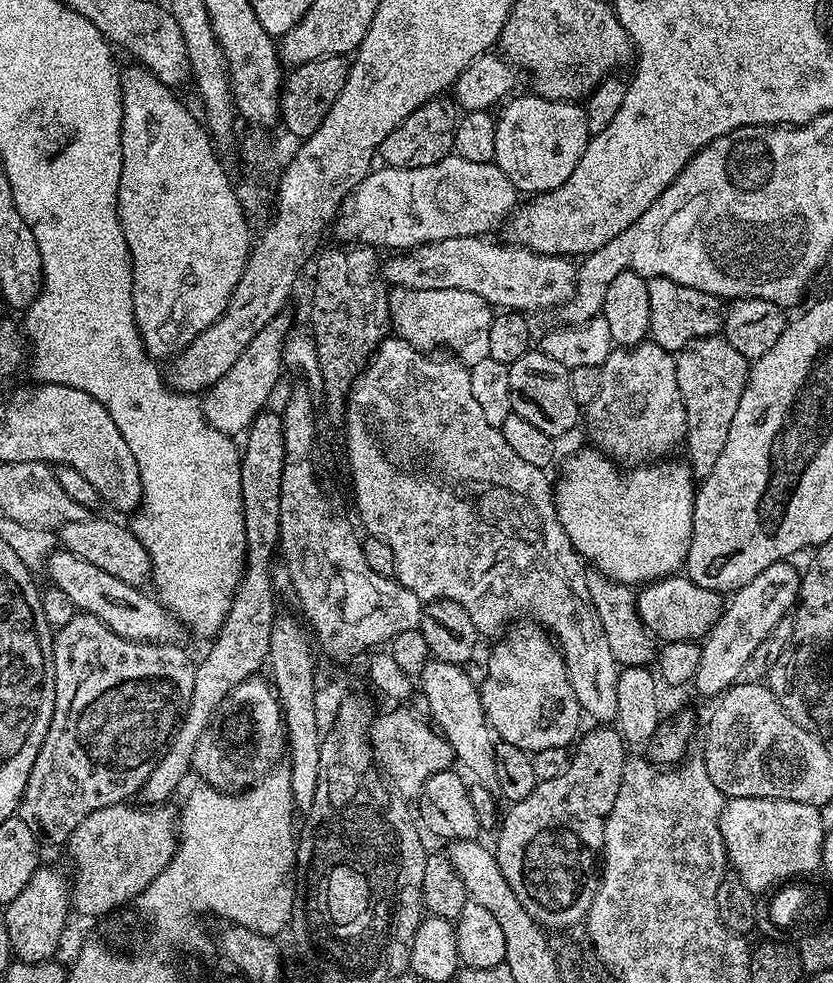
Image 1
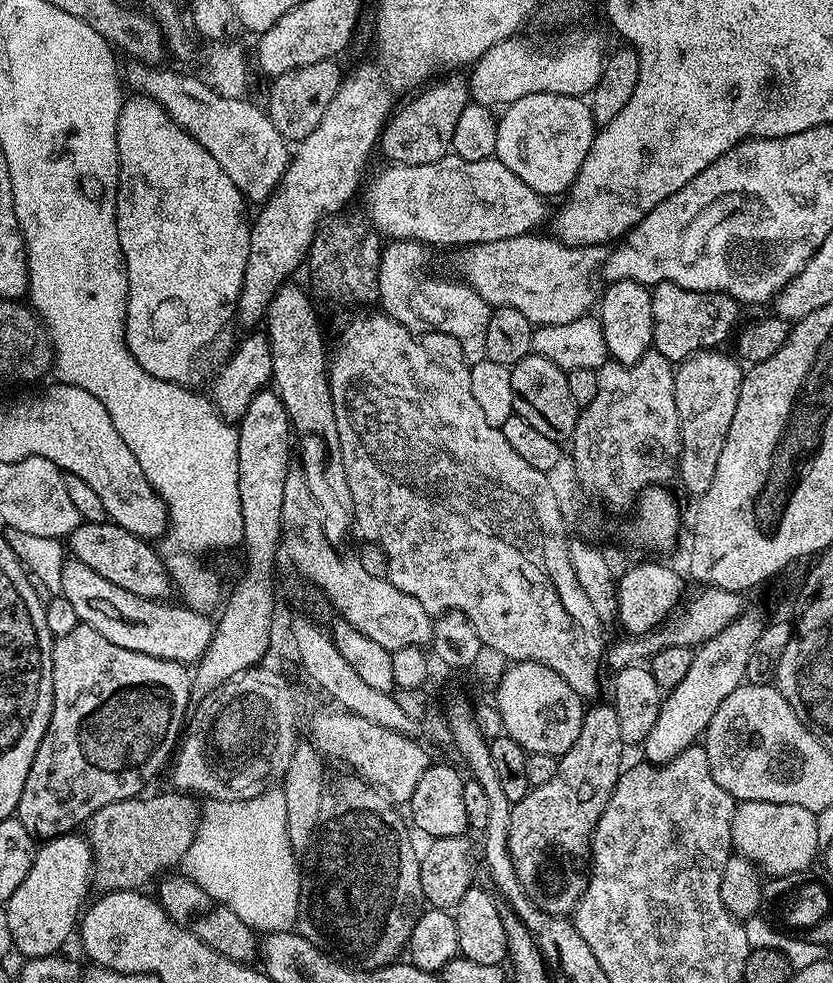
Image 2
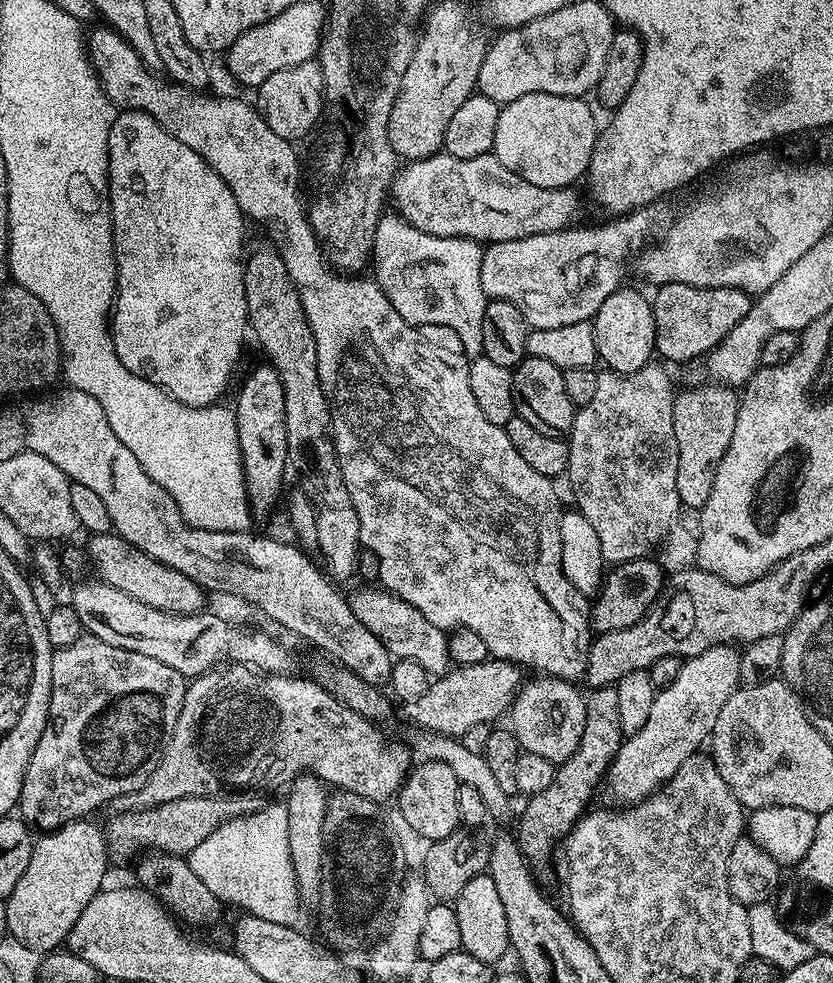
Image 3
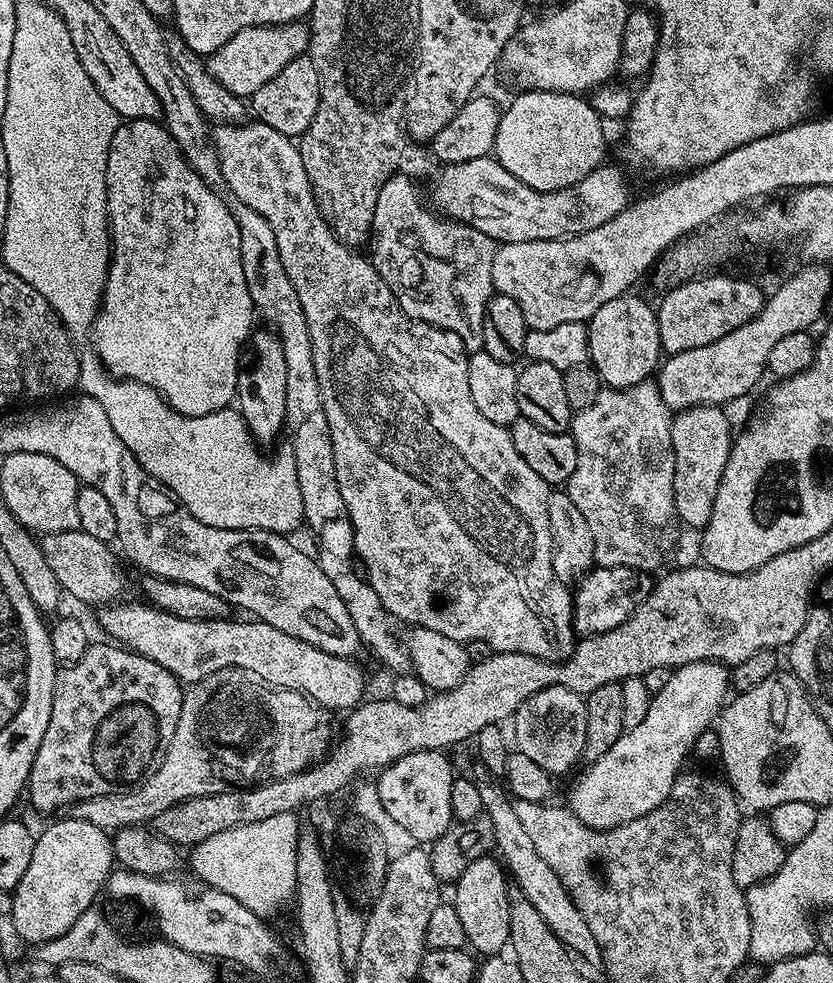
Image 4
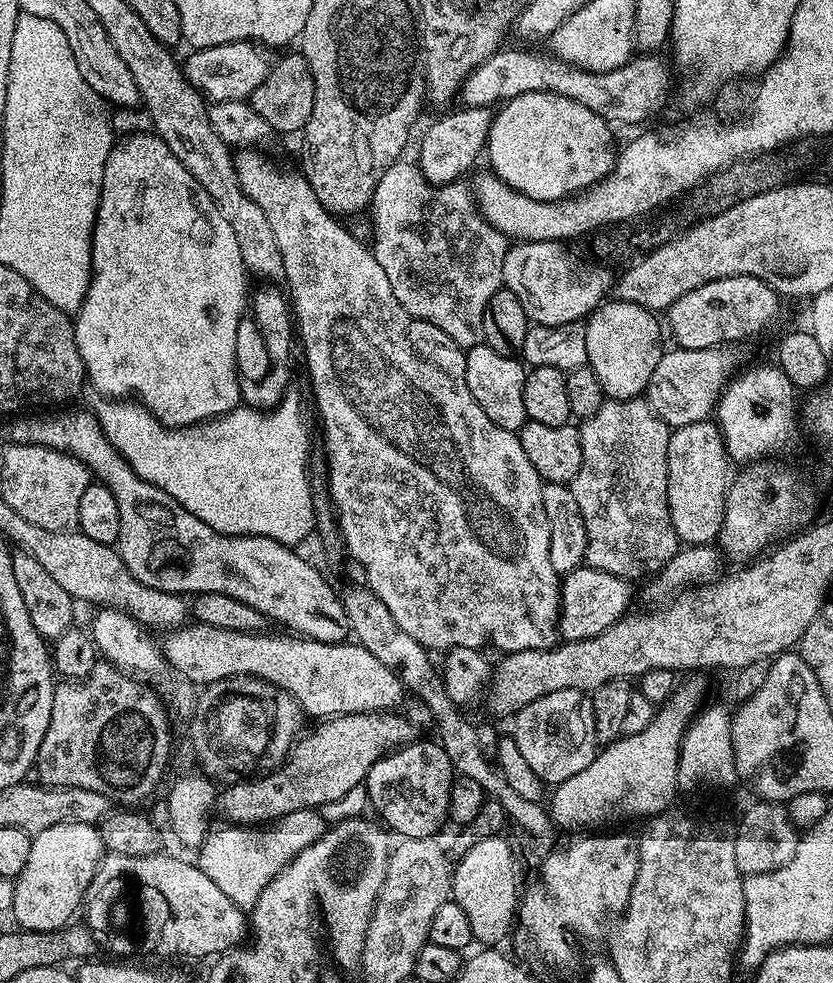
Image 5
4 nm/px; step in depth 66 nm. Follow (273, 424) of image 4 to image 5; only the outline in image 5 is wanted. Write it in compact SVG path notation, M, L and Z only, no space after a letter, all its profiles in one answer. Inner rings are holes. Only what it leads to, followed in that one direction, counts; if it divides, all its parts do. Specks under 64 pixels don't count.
M264 284L260 289L253 291L250 298L250 310L253 320L257 324L266 348L268 348L269 370L264 378L258 381L240 381L241 401L249 408L258 408L261 411L271 410L280 404L281 398L291 387L292 376L292 340L294 344L294 318L287 295L272 284Z

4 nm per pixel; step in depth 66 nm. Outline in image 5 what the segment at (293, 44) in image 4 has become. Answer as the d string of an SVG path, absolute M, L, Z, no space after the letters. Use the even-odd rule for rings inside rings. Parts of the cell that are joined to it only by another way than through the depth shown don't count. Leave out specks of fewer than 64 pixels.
M235 40L222 46L206 46L189 51L189 56L182 60L184 76L200 91L201 96L209 101L226 104L232 100L247 101L262 86L270 67L270 59L259 43L251 40Z

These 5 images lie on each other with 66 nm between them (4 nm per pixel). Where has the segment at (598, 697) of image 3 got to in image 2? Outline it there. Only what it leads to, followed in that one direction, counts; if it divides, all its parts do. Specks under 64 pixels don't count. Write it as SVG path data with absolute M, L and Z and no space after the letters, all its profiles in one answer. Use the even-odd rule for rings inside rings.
M604 702L604 704L596 704L587 709L584 714L584 721L582 722L582 730L578 734L578 738L574 738L574 746L570 746L570 750L566 750L563 756L559 757L558 763L556 765L556 773L554 774L554 778L550 778L550 782L542 782L541 784L537 784L535 786L529 787L528 793L520 799L517 804L513 804L512 813L510 814L510 838L508 839L508 845L510 846L510 858L514 858L514 870L518 874L518 882L522 882L522 886L526 890L526 894L530 897L531 900L534 901L542 910L546 910L546 914L554 914L555 916L567 917L569 914L575 913L576 904L582 898L582 894L584 893L584 889L588 887L588 876L586 875L586 857L590 852L590 845L592 843L592 831L596 828L596 823L598 822L598 818L602 818L602 810L606 810L606 806L610 802L610 798L614 794L614 790L616 789L616 784L620 781L620 773L622 771L622 763L620 764L620 759L623 758L624 752L626 752L626 746L622 742L622 733L618 731L618 718L616 717L616 712L612 708L611 703Z

